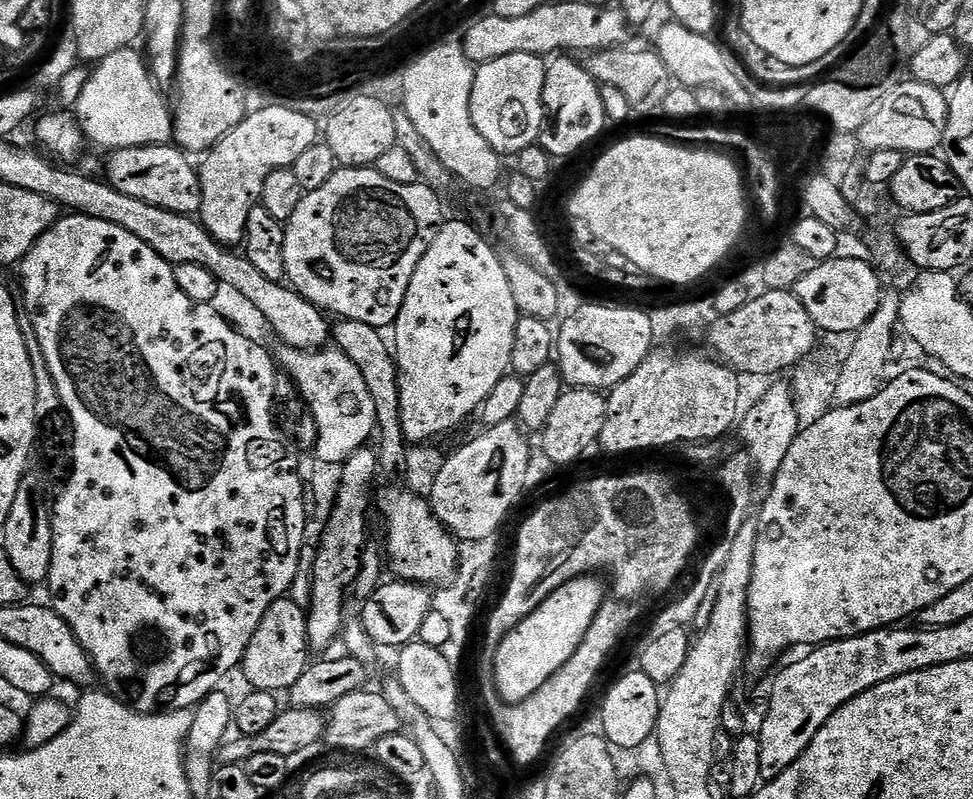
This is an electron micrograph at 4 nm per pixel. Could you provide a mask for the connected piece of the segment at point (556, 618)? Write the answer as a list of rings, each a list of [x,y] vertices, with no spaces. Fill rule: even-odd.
[[[585,574],[579,576],[577,580],[566,582],[558,590],[554,590],[554,594],[550,594],[550,598],[546,598],[546,602],[542,602],[542,606],[534,609],[519,626],[506,634],[506,638],[496,648],[494,663],[495,691],[505,703],[521,704],[523,700],[530,698],[530,694],[539,690],[555,672],[562,670],[562,666],[566,666],[570,658],[574,658],[574,650],[582,646],[594,618],[606,603],[606,597],[604,597],[606,584],[605,581],[603,584],[600,580],[603,579],[592,574]]]

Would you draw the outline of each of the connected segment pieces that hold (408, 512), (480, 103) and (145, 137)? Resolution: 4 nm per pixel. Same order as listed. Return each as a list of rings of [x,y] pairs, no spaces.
[[[388,488],[379,493],[380,512],[384,515],[384,524],[388,527],[386,556],[397,577],[410,580],[413,584],[425,586],[447,585],[452,582],[459,566],[458,541],[432,513],[432,505],[427,499],[415,496],[404,488]]]
[[[506,54],[506,58],[494,58],[494,62],[486,62],[476,68],[474,86],[470,94],[470,118],[474,118],[474,126],[478,126],[478,134],[482,134],[486,142],[490,142],[495,152],[519,154],[539,141],[546,119],[544,115],[545,82],[545,61],[534,54]]]
[[[135,47],[123,48],[95,65],[96,69],[88,72],[86,86],[82,86],[82,94],[74,105],[74,115],[80,122],[80,129],[85,137],[92,140],[103,150],[118,148],[137,148],[147,144],[167,144],[174,136],[174,116],[170,111],[170,104],[160,97],[161,89],[158,87],[145,57],[136,53]]]

